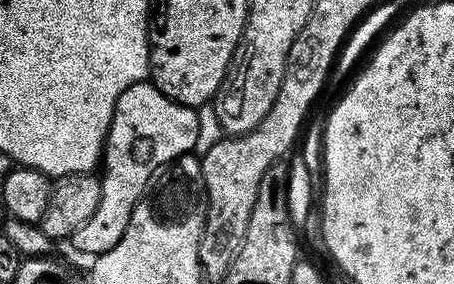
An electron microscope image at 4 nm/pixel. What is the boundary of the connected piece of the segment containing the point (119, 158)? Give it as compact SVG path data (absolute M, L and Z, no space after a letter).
M144 82L126 88L121 98L117 98L111 129L107 132L107 143L103 145L101 202L93 218L89 218L89 222L85 222L85 226L81 226L81 230L69 238L69 244L77 251L84 252L88 258L113 250L130 224L130 212L144 199L151 175L153 180L162 164L170 166L180 156L193 153L197 128L196 109L173 102L173 98L161 94L154 84Z

